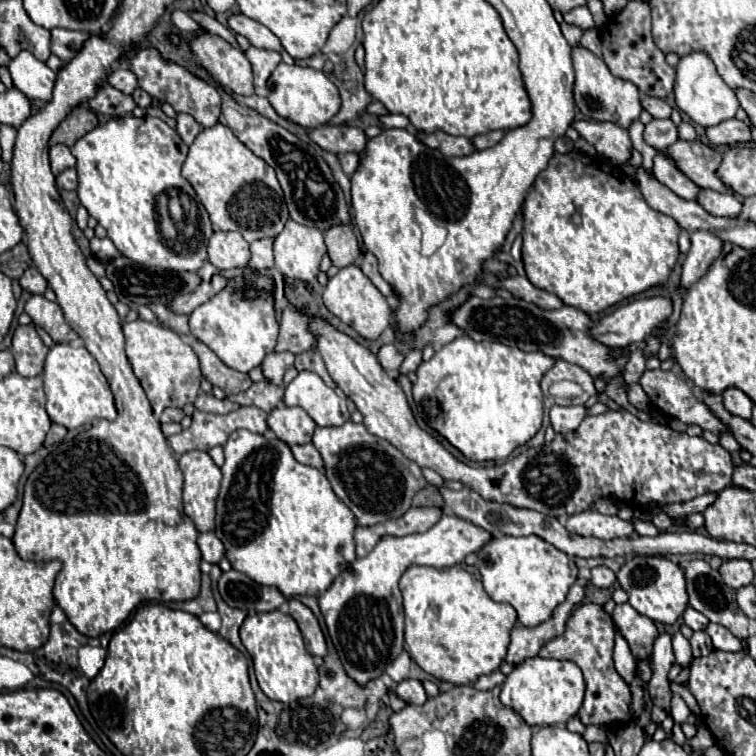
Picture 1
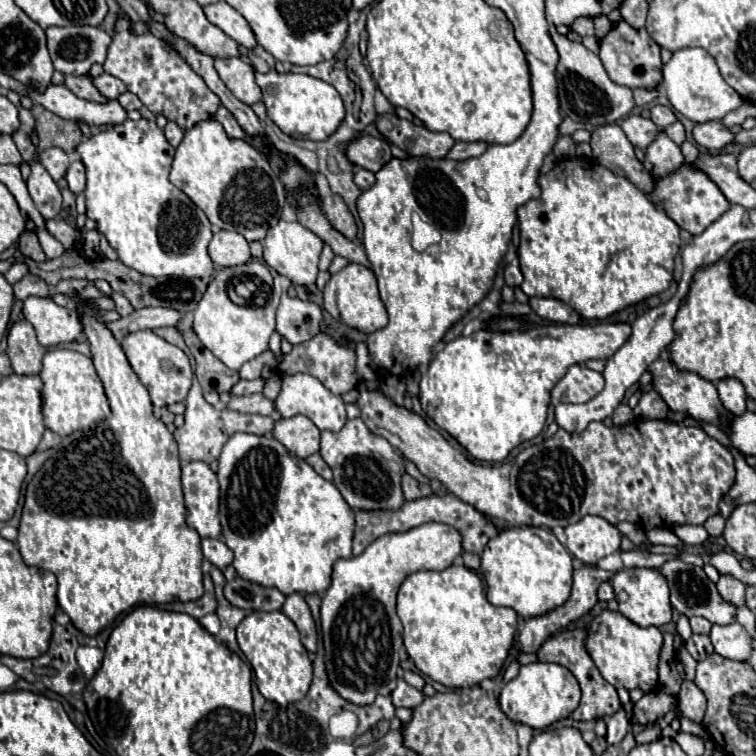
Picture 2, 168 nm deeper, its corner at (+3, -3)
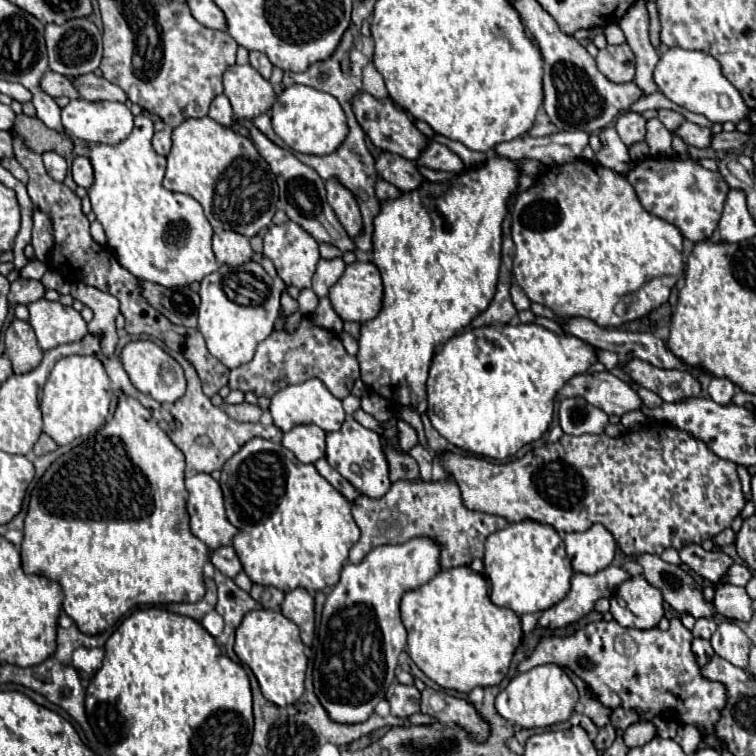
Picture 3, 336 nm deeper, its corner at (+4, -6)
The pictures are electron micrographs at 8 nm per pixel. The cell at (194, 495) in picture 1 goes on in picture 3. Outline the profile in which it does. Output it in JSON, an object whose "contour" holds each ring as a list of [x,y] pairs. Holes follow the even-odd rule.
{"contour":[[[193,474],[185,478],[189,492],[187,512],[191,518],[191,532],[203,540],[209,550],[231,544],[231,538],[237,530],[229,524],[223,506],[223,494],[219,482],[209,474]]]}

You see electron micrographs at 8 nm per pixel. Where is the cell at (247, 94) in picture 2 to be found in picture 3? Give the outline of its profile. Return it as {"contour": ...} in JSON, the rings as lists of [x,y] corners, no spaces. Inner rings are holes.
{"contour":[[[233,64],[223,74],[225,96],[233,106],[237,120],[253,120],[255,116],[267,112],[275,100],[275,90],[269,80],[265,80],[249,64]]]}

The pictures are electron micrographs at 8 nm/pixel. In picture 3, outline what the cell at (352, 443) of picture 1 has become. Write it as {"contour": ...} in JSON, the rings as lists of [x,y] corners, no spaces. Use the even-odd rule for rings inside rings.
{"contour":[[[351,416],[345,418],[341,430],[327,434],[325,458],[331,464],[331,468],[335,468],[363,496],[369,496],[369,498],[377,500],[377,498],[383,498],[389,492],[389,488],[391,488],[391,482],[389,482],[389,464],[387,464],[383,446],[379,442],[379,436],[373,430],[363,428]]]}

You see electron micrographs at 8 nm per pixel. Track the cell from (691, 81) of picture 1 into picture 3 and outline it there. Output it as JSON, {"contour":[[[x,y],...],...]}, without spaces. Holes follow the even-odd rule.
{"contour":[[[669,48],[661,54],[659,64],[655,66],[655,84],[659,90],[675,104],[687,108],[689,112],[697,112],[707,116],[711,122],[743,122],[751,116],[751,110],[743,102],[739,90],[723,76],[719,62],[705,52],[685,50],[685,48]]]}

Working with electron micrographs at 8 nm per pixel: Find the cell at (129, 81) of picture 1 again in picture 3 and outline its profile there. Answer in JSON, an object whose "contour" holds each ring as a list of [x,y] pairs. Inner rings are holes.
{"contour":[[[83,74],[83,76],[73,78],[73,84],[79,90],[79,98],[83,98],[83,100],[91,100],[91,102],[97,102],[97,100],[127,102],[125,92],[117,84],[111,84],[109,80],[105,80],[103,76]]]}

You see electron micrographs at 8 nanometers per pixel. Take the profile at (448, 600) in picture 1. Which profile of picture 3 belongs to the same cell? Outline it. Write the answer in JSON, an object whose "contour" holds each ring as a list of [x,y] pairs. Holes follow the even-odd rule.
{"contour":[[[467,566],[441,570],[433,580],[405,592],[401,598],[401,620],[407,628],[407,654],[417,668],[441,688],[463,694],[471,692],[475,686],[497,686],[507,676],[513,652],[523,638],[519,616],[509,608],[495,606],[489,598],[487,580]]]}

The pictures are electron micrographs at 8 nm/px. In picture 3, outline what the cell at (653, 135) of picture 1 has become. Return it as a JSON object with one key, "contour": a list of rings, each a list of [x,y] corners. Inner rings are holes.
{"contour":[[[625,112],[617,118],[615,122],[615,128],[619,132],[619,138],[625,142],[625,146],[633,146],[637,142],[643,142],[645,140],[645,118],[641,114],[635,114],[635,112]]]}

